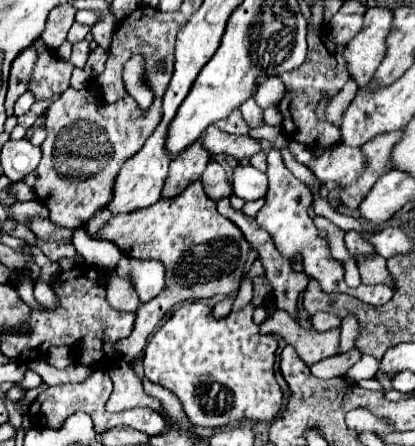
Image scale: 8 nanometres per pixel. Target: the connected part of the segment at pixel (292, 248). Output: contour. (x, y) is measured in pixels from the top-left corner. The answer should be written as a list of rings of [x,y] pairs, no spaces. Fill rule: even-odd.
[[[270,149],[268,151],[268,193],[266,193],[266,205],[258,211],[256,221],[262,229],[266,229],[270,233],[270,237],[274,239],[274,245],[278,247],[278,253],[282,257],[286,257],[290,263],[294,263],[296,255],[302,255],[302,265],[304,265],[304,273],[318,279],[322,285],[322,291],[326,293],[348,293],[348,295],[356,295],[358,299],[362,299],[364,303],[370,305],[384,305],[390,297],[392,297],[392,289],[388,285],[358,285],[358,287],[348,287],[344,281],[344,265],[340,261],[336,261],[330,253],[328,241],[318,237],[318,229],[312,223],[312,217],[308,213],[312,195],[310,189],[300,183],[284,165],[282,155],[278,149]]]

